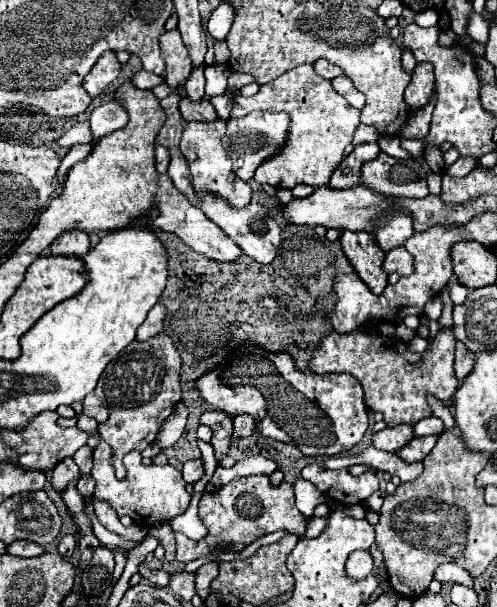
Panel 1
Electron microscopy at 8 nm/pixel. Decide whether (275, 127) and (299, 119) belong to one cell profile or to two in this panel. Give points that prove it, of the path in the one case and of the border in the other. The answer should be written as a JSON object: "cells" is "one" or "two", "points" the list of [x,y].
{"cells":"two","points":[[237,120],[257,111],[288,113],[290,121],[284,145],[280,146],[276,153],[272,154],[272,157],[269,157],[260,164]]}

